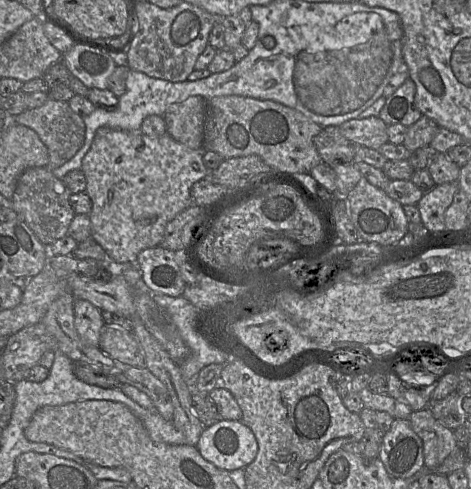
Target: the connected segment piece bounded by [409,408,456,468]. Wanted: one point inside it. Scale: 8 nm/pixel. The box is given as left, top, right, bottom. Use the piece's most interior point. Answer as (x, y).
(438, 441)

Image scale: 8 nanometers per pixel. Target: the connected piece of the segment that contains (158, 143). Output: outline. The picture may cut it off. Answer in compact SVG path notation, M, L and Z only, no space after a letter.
M110 127L97 130L90 150L83 158L82 171L86 177L86 193L92 201L91 237L105 250L113 266L136 265L141 251L159 246L167 224L193 205L191 188L194 183L211 172L204 164L202 150L191 149L168 133L149 136L141 129L127 131Z

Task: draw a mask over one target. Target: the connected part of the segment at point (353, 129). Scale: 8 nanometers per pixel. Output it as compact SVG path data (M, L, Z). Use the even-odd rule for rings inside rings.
M380 117L352 119L339 126L341 133L353 143L378 150L388 141L388 125Z

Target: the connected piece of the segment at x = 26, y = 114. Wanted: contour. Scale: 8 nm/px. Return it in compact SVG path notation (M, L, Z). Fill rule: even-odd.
M48 99L44 105L27 109L8 122L15 122L33 129L45 144L49 154L48 168L54 170L70 161L83 147L86 139L84 117L75 113L68 102Z

